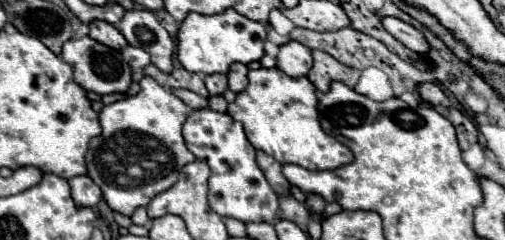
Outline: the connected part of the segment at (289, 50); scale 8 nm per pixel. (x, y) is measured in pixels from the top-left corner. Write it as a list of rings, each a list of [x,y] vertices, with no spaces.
[[[289,41],[289,43],[281,45],[281,49],[277,53],[277,67],[291,77],[307,75],[313,67],[311,49],[301,45],[299,41]]]

